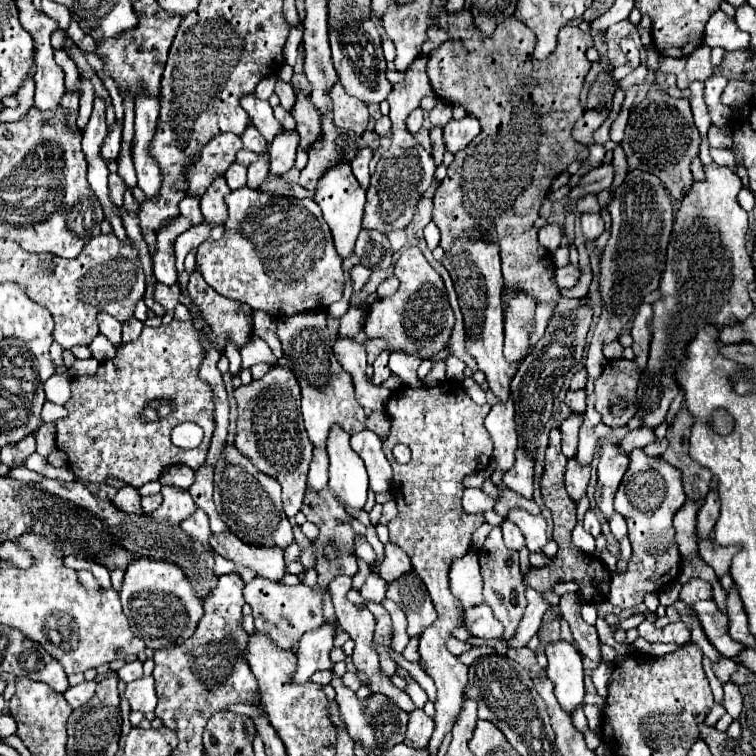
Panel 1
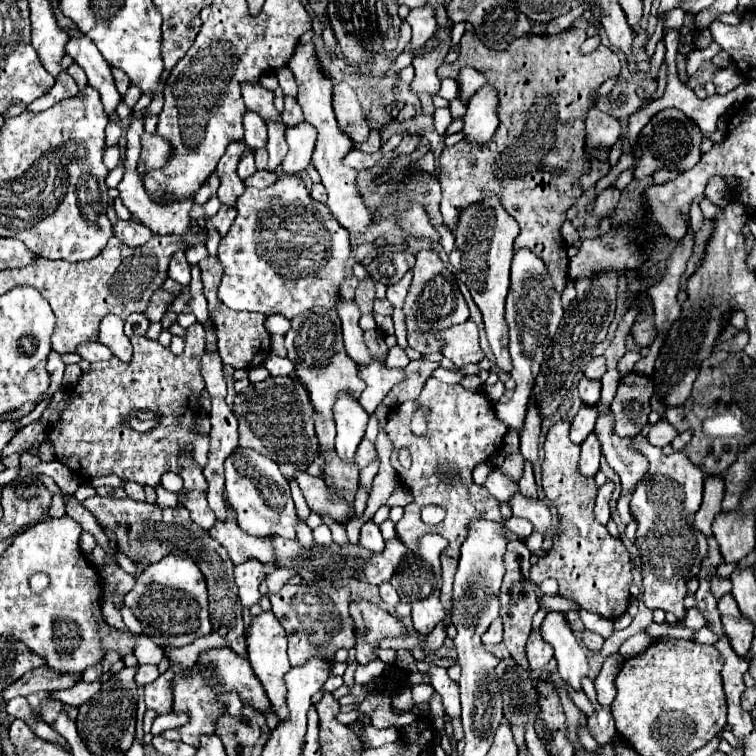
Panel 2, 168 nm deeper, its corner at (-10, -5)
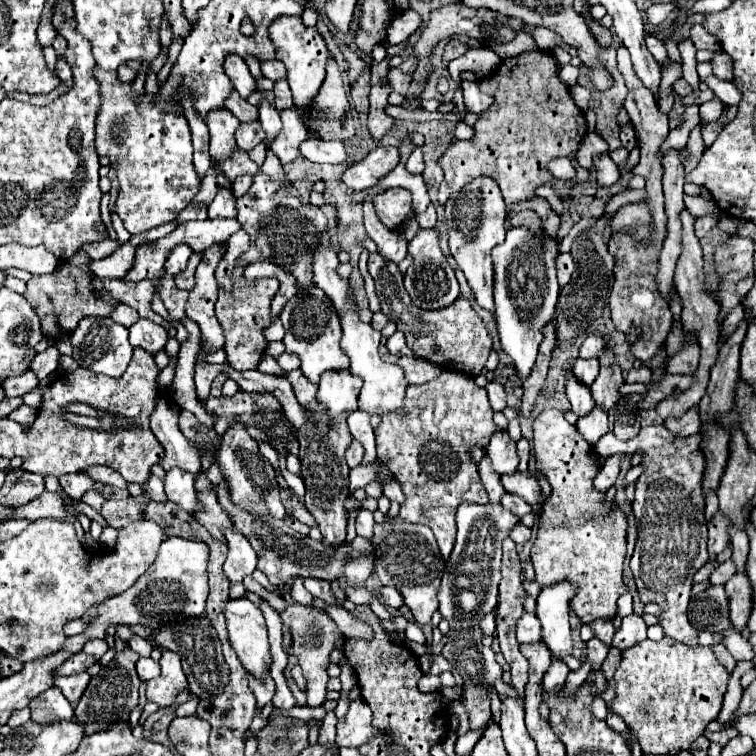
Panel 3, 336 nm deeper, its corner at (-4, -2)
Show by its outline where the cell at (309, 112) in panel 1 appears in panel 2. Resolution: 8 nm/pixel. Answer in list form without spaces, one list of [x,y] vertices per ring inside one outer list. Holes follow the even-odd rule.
[[[298,43],[292,59],[288,61],[288,67],[292,69],[292,73],[296,77],[296,83],[298,83],[298,97],[296,99],[298,99],[298,105],[302,107],[302,111],[304,111],[304,119],[318,129],[318,139],[316,139],[316,147],[314,147],[314,153],[312,153],[312,165],[320,173],[322,185],[328,191],[326,205],[330,207],[334,219],[348,233],[360,235],[360,233],[366,231],[366,227],[370,223],[370,211],[368,211],[368,207],[364,205],[362,197],[356,191],[356,171],[342,163],[344,155],[352,149],[352,141],[340,131],[338,121],[334,117],[332,79],[324,73],[312,43]]]

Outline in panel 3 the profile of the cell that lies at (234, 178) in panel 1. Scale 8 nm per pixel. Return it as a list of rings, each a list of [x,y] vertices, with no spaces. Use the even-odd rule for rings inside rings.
[[[240,124],[238,134],[236,134],[236,142],[238,142],[238,150],[242,152],[250,152],[256,144],[262,142],[262,136],[266,136],[262,132],[262,126],[254,124]]]

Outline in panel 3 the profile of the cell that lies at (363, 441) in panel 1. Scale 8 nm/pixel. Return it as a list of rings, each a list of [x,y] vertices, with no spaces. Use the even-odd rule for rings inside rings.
[[[352,440],[352,444],[350,444],[348,450],[346,450],[348,466],[350,466],[350,468],[356,468],[356,466],[362,462],[362,456],[364,456],[364,446],[362,446],[358,440]]]

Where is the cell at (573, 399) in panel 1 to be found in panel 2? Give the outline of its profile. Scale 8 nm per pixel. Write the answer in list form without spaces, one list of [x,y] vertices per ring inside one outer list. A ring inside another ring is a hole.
[[[582,377],[580,385],[578,385],[578,391],[580,391],[580,399],[586,405],[596,405],[598,399],[600,399],[600,381],[598,379]]]

